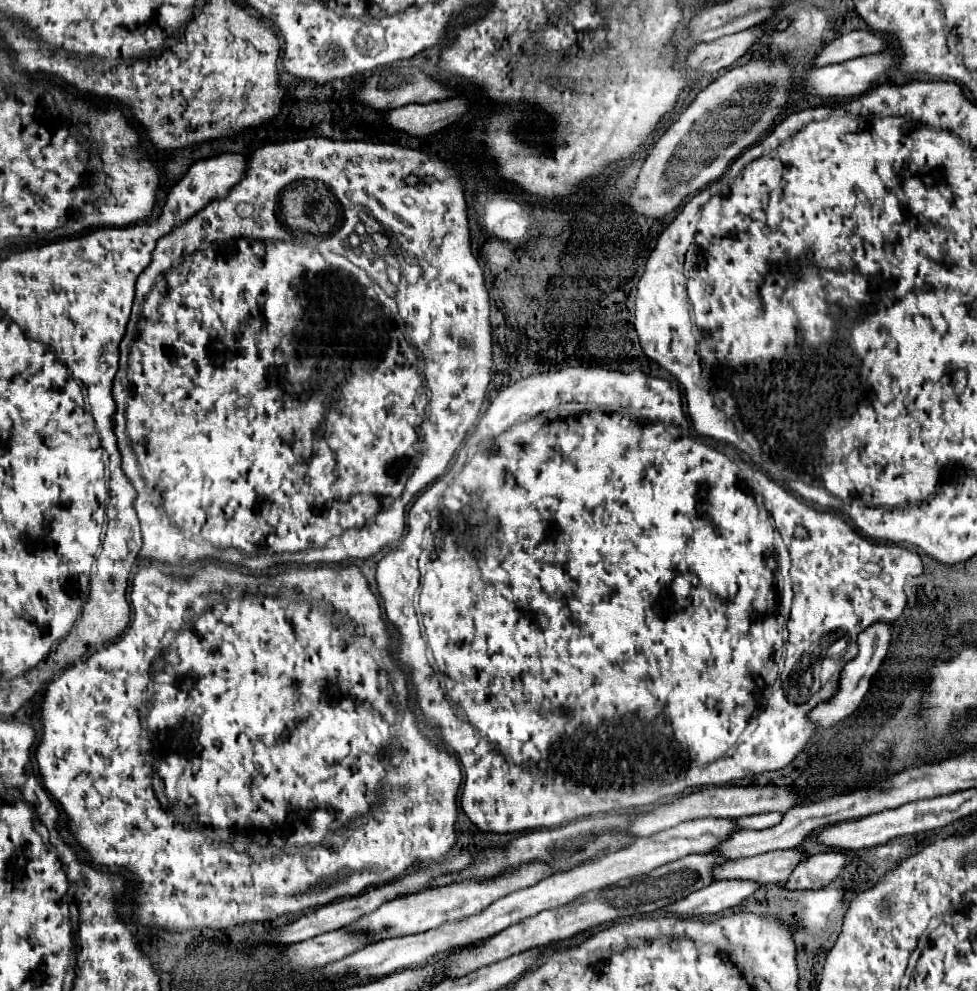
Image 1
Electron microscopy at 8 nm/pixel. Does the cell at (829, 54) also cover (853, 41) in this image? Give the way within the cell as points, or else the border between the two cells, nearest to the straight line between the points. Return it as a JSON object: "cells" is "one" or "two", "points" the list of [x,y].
{"cells":"one","points":[[841,53]]}

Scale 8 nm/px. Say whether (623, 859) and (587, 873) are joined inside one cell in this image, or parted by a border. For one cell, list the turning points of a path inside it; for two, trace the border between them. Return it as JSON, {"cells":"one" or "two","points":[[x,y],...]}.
{"cells":"one","points":[[605,865]]}

